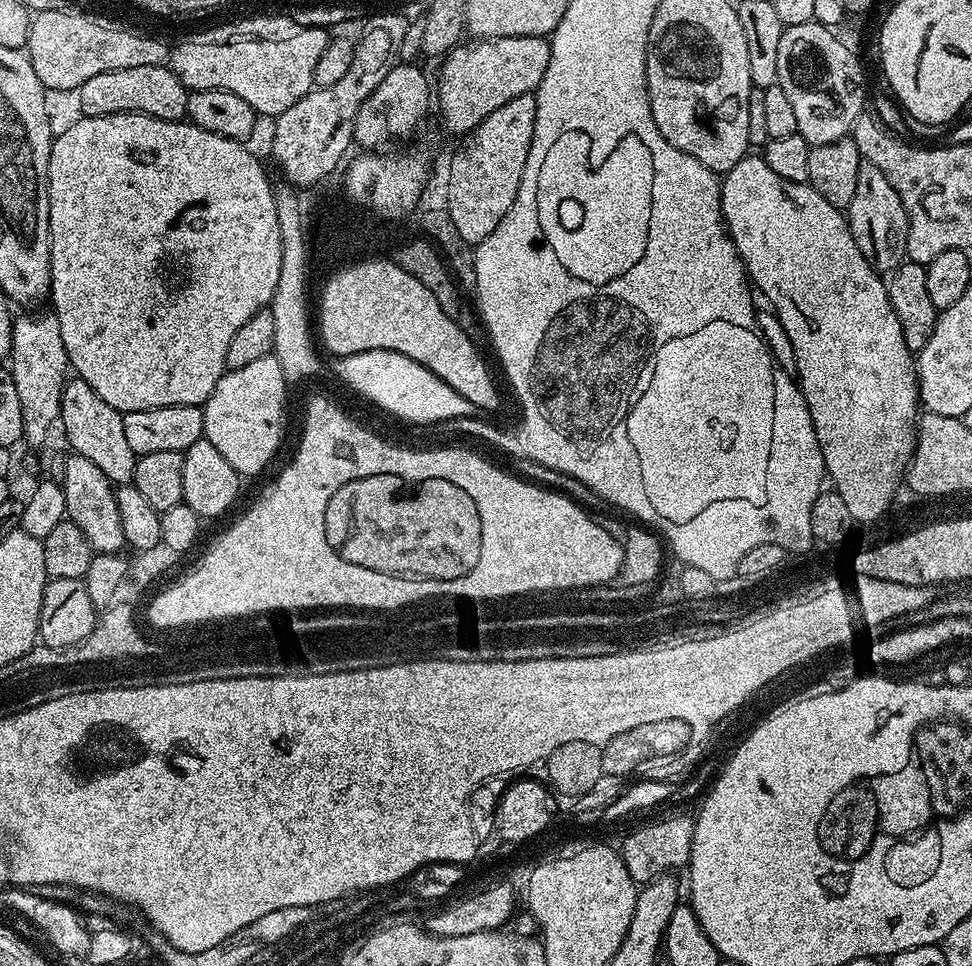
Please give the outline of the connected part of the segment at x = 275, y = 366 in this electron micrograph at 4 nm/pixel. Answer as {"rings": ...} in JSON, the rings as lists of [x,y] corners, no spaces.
{"rings":[[[270,355],[249,362],[247,366],[242,366],[242,370],[225,371],[218,386],[214,386],[210,398],[204,401],[203,439],[209,440],[241,477],[258,475],[271,462],[272,455],[279,450],[280,435],[284,432],[284,391],[289,388],[290,384],[283,378],[278,358]]]}

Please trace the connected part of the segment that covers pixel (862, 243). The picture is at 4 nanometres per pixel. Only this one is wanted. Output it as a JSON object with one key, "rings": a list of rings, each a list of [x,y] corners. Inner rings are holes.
{"rings":[[[861,163],[858,170],[858,186],[854,189],[854,198],[850,198],[846,209],[848,229],[858,242],[858,250],[870,262],[870,266],[881,274],[887,274],[906,260],[906,238],[908,237],[908,215],[898,198],[898,190],[886,182],[886,174],[878,166]]]}

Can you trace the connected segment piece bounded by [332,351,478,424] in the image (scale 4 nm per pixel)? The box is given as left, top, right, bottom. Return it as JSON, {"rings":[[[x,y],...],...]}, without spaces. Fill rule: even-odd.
{"rings":[[[362,351],[358,354],[337,357],[332,363],[335,374],[358,395],[366,398],[380,409],[388,412],[393,419],[410,424],[445,423],[455,418],[475,417],[477,408],[458,394],[452,386],[447,386],[432,371],[426,370],[420,363],[396,351]]]}

